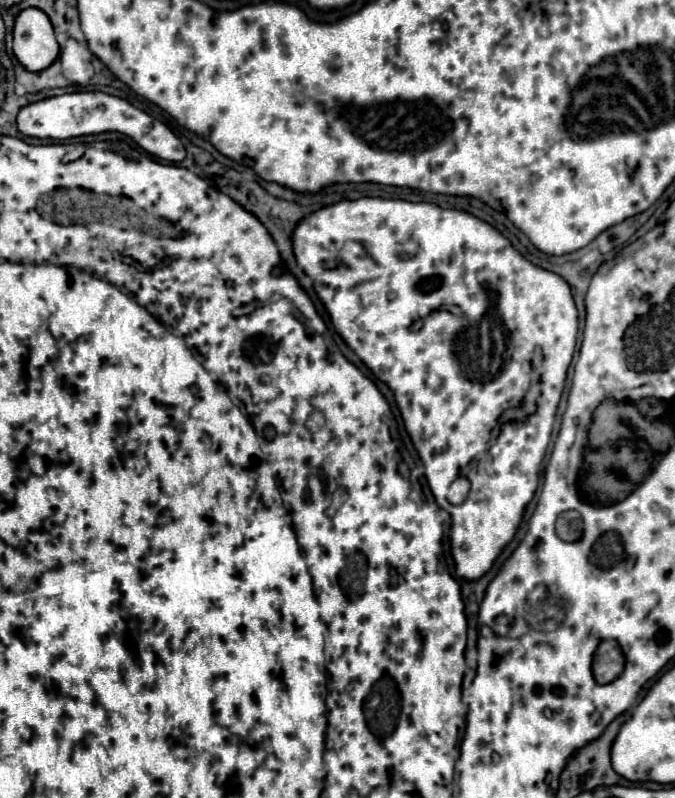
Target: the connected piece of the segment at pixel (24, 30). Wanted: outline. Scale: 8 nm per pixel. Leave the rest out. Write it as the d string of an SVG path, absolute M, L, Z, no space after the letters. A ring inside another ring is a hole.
M28 7L18 13L12 49L28 71L42 71L54 63L58 57L58 41L44 11Z

